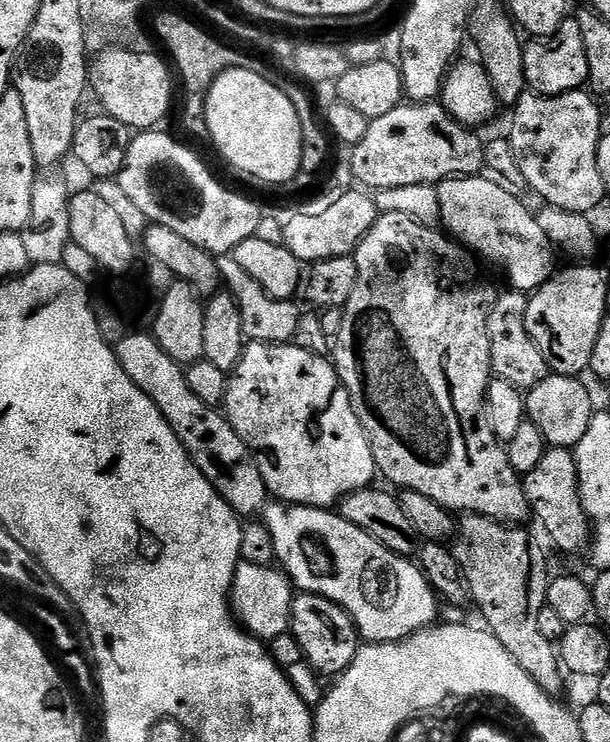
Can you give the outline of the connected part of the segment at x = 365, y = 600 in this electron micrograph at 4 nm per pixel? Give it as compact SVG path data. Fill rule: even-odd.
M304 504L291 505L288 512L268 512L262 516L263 524L273 536L275 559L279 567L287 572L293 585L300 592L318 594L338 606L342 606L356 623L356 631L361 641L369 644L393 644L395 640L405 640L423 628L437 623L436 591L428 585L424 573L409 557L394 554L382 546L373 536L366 534L358 526L346 522L335 511L327 508L307 508Z

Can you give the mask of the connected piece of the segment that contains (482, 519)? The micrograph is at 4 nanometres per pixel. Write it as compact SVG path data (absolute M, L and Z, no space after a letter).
M464 514L459 517L450 547L468 583L471 603L484 615L487 631L506 646L510 658L514 658L544 692L556 698L564 688L566 672L557 645L538 630L538 610L544 608L548 598L548 560L526 529L485 516Z

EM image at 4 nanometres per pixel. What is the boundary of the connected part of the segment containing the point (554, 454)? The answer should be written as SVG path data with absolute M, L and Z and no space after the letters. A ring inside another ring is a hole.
M549 447L542 462L523 477L524 493L533 517L540 519L546 535L560 552L580 552L589 547L594 529L580 501L580 475L576 473L576 457L569 449Z

